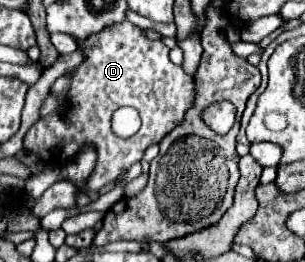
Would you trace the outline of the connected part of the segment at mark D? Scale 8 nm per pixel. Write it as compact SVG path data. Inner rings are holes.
M129 21L85 39L79 47L87 59L69 75L59 77L51 87L53 93L71 103L71 111L37 121L27 131L23 147L41 161L51 161L69 159L85 143L93 143L99 157L93 175L87 179L87 189L99 191L107 183L117 181L133 163L141 161L149 145L159 143L169 131L181 125L181 119L195 101L195 83L183 67L169 61L169 49L161 41L147 39L143 31ZM123 105L135 107L143 121L141 129L129 139L121 139L111 131L111 115Z

